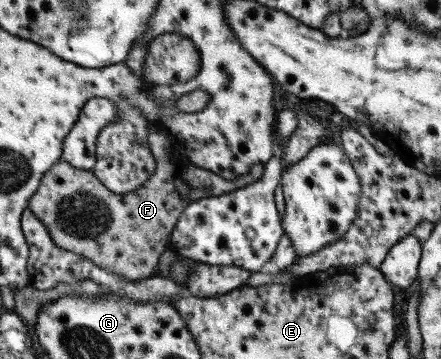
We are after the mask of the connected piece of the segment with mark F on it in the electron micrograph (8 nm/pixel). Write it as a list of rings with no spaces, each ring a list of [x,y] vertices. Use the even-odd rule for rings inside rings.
[[[152,124],[147,125],[147,144],[155,158],[155,169],[145,183],[127,194],[112,193],[90,170],[83,171],[83,169],[77,169],[60,160],[43,173],[37,189],[27,203],[28,211],[45,227],[51,242],[55,243],[59,249],[71,251],[75,253],[75,256],[79,255],[83,259],[87,259],[87,262],[105,272],[125,277],[127,281],[141,281],[141,279],[148,279],[151,276],[167,278],[168,265],[170,265],[173,255],[166,251],[165,244],[168,243],[168,238],[182,210],[189,203],[208,197],[209,192],[212,192],[209,193],[209,196],[219,196],[239,189],[241,186],[251,185],[251,182],[259,181],[260,174],[263,173],[263,164],[253,164],[247,169],[245,175],[225,181],[219,175],[207,171],[206,168],[196,167],[188,162],[180,165],[171,155],[167,137],[163,137],[163,133],[159,133],[159,130],[155,129]]]

